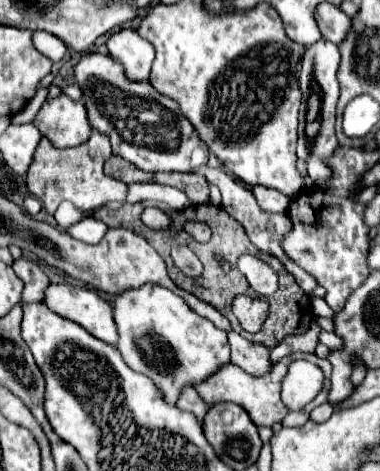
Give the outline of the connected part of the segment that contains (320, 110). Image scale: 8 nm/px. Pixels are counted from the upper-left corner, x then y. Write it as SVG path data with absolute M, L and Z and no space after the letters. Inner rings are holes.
M320 39L306 47L302 61L300 61L300 123L298 123L298 157L308 161L308 175L312 181L322 181L330 177L330 169L322 163L322 157L332 155L338 147L334 135L334 119L336 119L336 103L338 103L338 79L336 71L340 65L340 51L338 45L330 43L328 39Z

